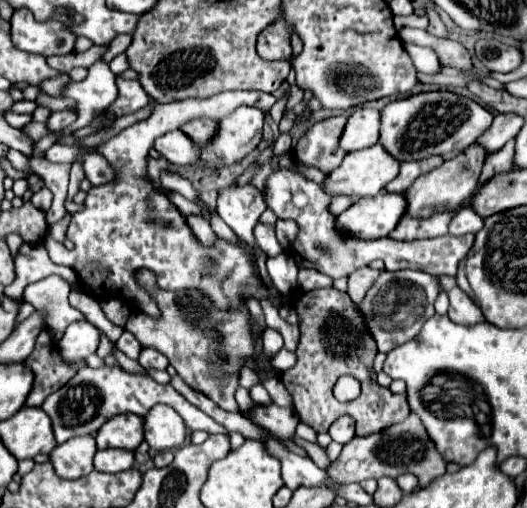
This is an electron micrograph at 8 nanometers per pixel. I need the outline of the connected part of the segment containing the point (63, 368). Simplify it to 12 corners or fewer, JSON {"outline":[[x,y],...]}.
{"outline":[[48,330],[24,360],[34,382],[26,406],[62,388],[76,370],[62,362]]}

